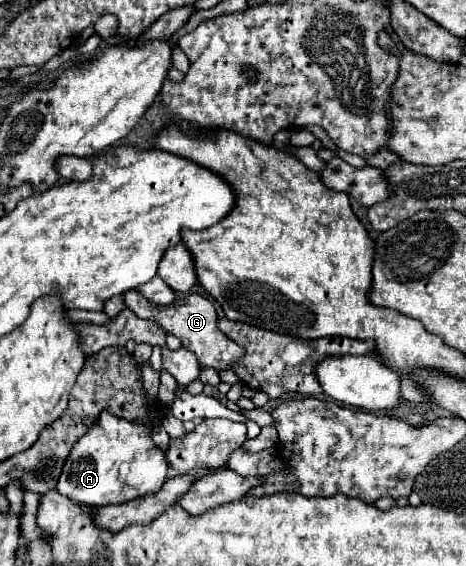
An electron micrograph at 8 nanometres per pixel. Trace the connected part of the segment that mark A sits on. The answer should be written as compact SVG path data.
M103 413L103 417L99 417L97 425L93 425L93 429L89 429L89 433L85 433L85 437L81 437L81 441L77 441L77 445L73 445L73 453L67 457L65 469L59 477L59 493L75 503L83 503L83 505L91 505L91 507L119 505L119 503L127 503L131 499L143 497L145 493L159 491L161 485L165 483L165 479L167 479L165 457L163 457L161 449L153 443L151 429L145 429L145 425L129 423L111 413Z

